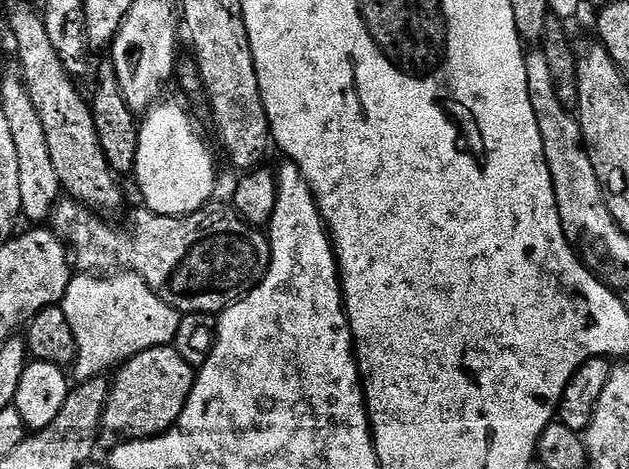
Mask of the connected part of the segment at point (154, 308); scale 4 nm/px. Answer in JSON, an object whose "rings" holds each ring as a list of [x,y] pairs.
{"rings":[[[113,272],[108,276],[78,273],[59,305],[75,332],[75,371],[81,380],[108,375],[139,352],[170,345],[182,319],[182,315],[168,306],[140,275],[130,272]]]}

